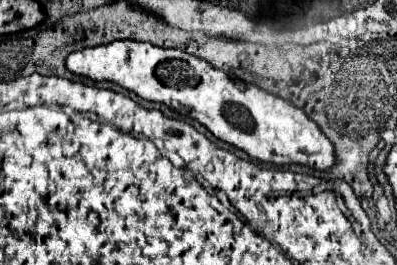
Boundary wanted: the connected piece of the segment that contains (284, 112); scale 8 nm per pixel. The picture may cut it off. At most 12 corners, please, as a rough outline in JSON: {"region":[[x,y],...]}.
{"region":[[129,39],[71,53],[275,165],[335,167],[303,109],[181,49]]}

